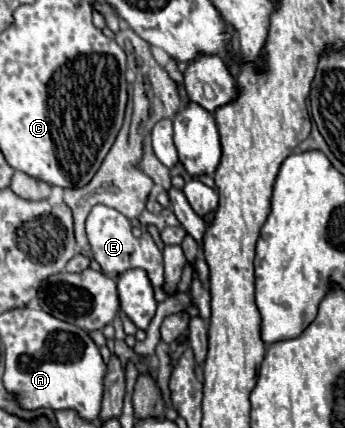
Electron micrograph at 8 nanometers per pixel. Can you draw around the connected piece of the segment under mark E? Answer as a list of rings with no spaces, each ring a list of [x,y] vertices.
[[[94,206],[86,218],[86,234],[92,246],[92,258],[102,266],[104,274],[112,274],[112,272],[122,274],[132,268],[142,268],[148,274],[154,288],[164,286],[164,264],[162,264],[160,248],[154,244],[152,236],[146,230],[142,232],[140,238],[134,238],[130,220],[126,216],[122,216],[120,212],[108,206]]]

